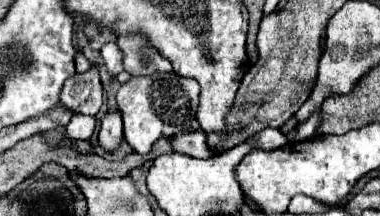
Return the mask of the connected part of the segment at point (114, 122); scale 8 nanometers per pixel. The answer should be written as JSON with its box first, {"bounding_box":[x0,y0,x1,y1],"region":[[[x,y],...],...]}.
{"bounding_box":[98,112,122,150],"region":[[[106,112],[102,118],[100,134],[98,134],[98,144],[104,150],[116,150],[118,144],[122,142],[122,114],[116,112]]]}

